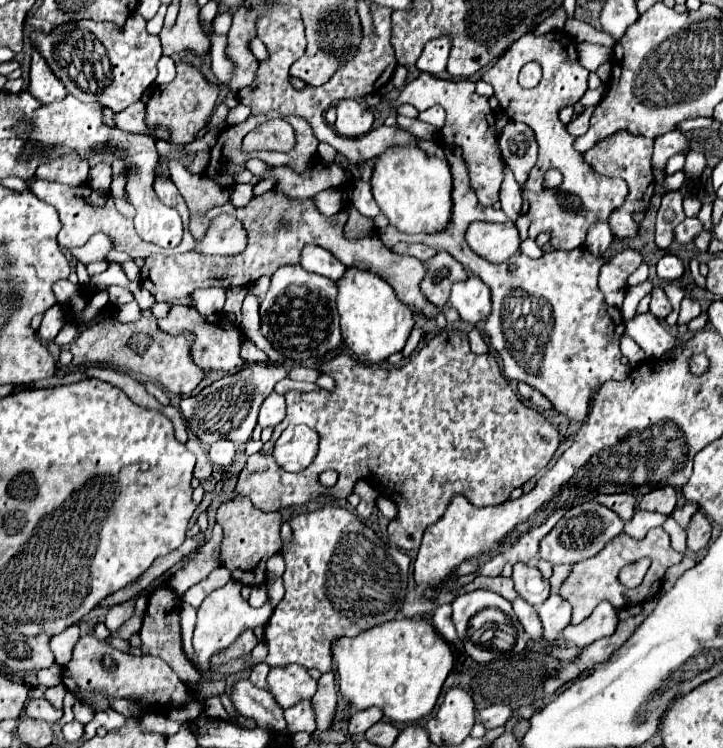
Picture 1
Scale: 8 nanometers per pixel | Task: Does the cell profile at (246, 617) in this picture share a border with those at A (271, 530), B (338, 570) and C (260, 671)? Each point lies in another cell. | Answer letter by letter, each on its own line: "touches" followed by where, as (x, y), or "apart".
A: touches (237, 581)
B: touches (270, 617)
C: apart

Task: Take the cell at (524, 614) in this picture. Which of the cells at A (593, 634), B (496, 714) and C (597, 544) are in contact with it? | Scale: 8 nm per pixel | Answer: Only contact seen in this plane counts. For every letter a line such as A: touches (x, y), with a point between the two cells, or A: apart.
A: apart
B: apart
C: apart

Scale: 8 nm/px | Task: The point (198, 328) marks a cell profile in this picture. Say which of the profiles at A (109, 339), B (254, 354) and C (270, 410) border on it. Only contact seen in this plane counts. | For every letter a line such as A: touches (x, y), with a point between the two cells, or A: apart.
A: touches (190, 345)
B: touches (239, 353)
C: apart

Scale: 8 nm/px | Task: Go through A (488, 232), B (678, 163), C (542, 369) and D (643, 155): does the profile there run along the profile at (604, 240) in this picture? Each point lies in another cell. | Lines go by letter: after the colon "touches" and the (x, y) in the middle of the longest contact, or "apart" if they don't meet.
A: apart
B: apart
C: touches (591, 253)
D: touches (610, 228)

